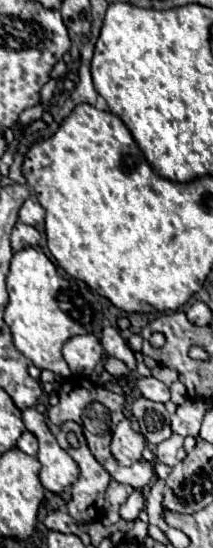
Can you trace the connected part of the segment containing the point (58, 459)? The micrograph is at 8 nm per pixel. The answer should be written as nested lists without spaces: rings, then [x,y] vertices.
[[[34,408],[24,410],[22,422],[28,430],[36,434],[40,442],[36,456],[42,464],[40,468],[42,486],[54,494],[64,492],[68,486],[72,486],[72,482],[76,482],[76,462],[72,462],[72,458],[68,458],[68,452],[58,446],[40,412],[36,412]]]

